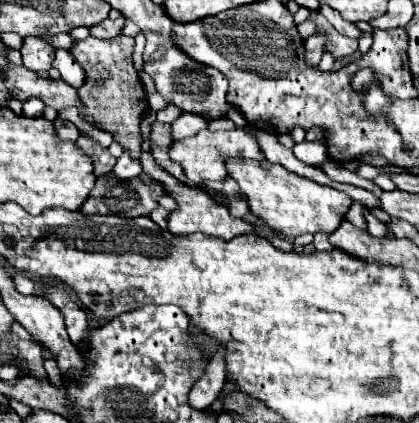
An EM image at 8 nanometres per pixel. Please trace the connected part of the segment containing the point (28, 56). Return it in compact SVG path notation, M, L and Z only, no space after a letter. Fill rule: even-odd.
M27 37L21 47L23 65L31 71L49 71L55 47L43 37Z

